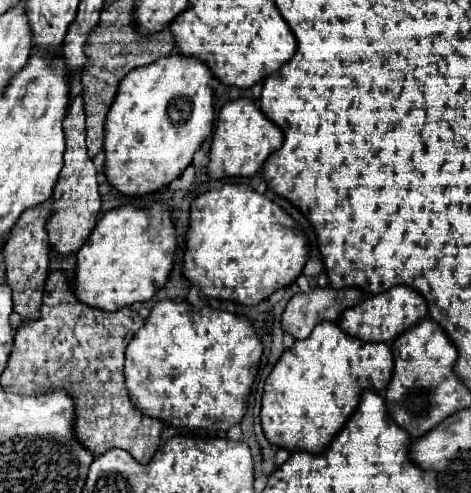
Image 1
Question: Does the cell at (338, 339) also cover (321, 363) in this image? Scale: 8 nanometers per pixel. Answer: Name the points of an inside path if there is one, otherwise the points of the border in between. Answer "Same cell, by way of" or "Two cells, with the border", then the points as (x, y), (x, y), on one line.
Same cell, by way of (331, 341), (324, 355)

